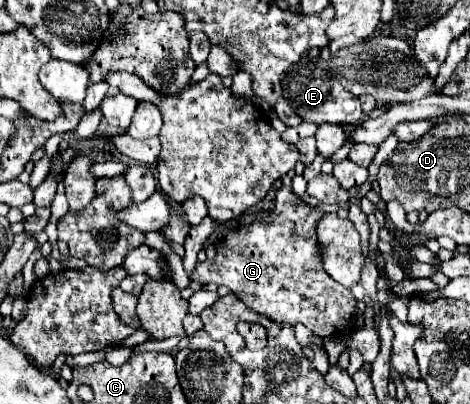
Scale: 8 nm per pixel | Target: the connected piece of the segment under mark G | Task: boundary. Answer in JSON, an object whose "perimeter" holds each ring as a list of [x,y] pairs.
{"perimeter":[[[280,188],[276,194],[274,210],[266,222],[246,224],[236,228],[224,238],[224,246],[218,248],[216,258],[198,262],[196,270],[190,274],[192,280],[202,284],[216,282],[218,286],[228,286],[248,308],[266,314],[270,320],[286,322],[290,326],[302,322],[316,336],[332,336],[342,334],[356,316],[356,298],[352,292],[338,282],[334,282],[322,268],[322,256],[316,244],[316,222],[322,218],[322,212],[312,212],[310,206],[300,202],[290,188]]]}

